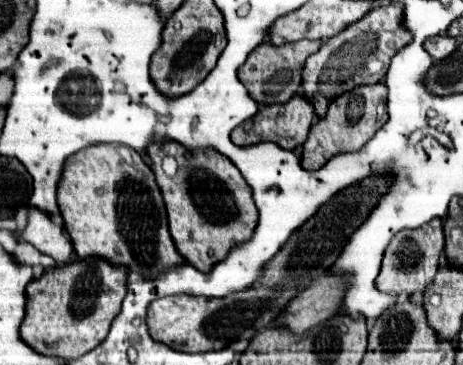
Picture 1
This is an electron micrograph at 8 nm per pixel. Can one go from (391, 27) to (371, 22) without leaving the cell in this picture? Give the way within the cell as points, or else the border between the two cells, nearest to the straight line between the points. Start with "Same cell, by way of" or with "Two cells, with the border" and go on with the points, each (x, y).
Same cell, by way of (388, 22)

